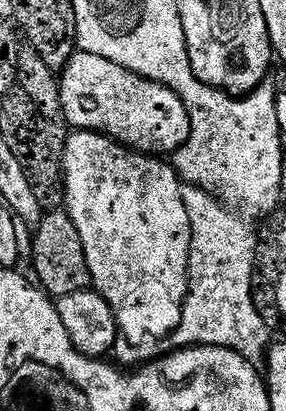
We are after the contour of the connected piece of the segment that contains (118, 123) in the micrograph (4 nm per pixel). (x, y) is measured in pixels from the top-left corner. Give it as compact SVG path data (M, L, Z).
M78 50L70 55L59 75L61 92L61 115L70 123L70 128L79 131L100 131L108 135L124 147L131 147L142 153L152 152L152 147L165 147L169 143L169 131L176 127L184 128L189 122L181 98L174 91L161 83L153 83L144 79L134 71L123 69L123 65L115 65L115 61L107 61L107 57L95 57L91 53Z

